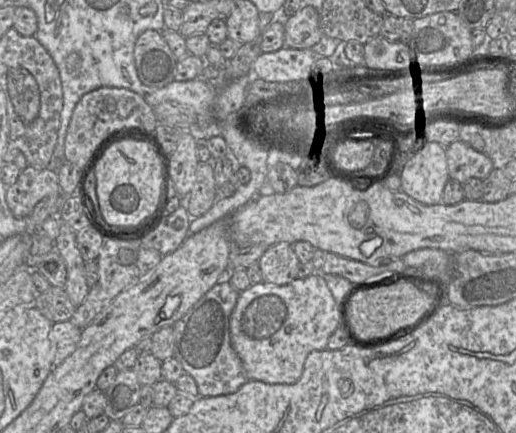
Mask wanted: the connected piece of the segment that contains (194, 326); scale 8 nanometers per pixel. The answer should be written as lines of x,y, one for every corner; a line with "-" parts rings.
224,277
173,324
174,357
185,373
196,381
199,396
228,395
249,380
241,359
232,347
230,336
230,317
239,293

